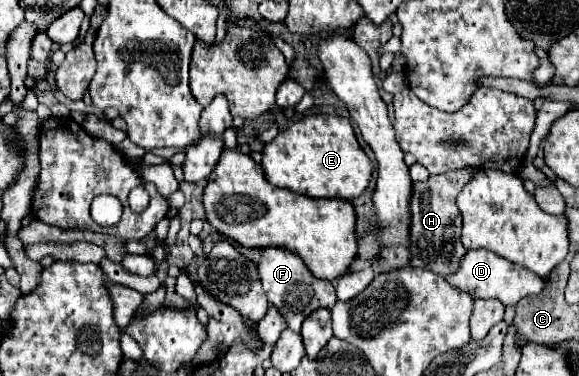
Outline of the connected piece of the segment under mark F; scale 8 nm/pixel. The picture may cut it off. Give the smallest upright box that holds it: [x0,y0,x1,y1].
[257,247,337,331]

